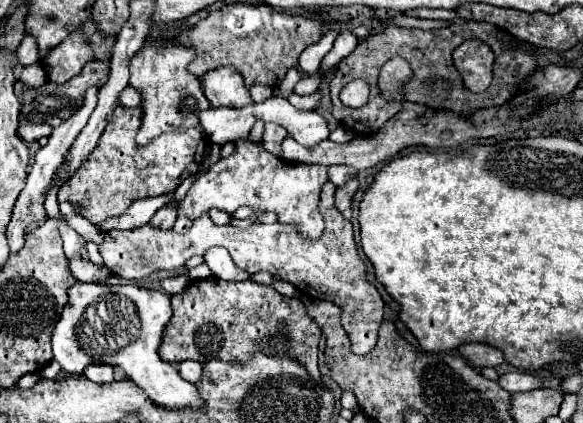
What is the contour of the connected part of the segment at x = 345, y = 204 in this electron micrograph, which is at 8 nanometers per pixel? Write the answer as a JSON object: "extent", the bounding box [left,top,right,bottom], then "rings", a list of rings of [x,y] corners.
{"extent":[336,177,358,219],"rings":[[[354,177],[354,179],[350,179],[344,187],[340,187],[340,189],[336,191],[336,207],[338,207],[338,211],[340,211],[346,219],[352,219],[352,197],[354,197],[356,189],[358,189],[358,181],[356,181],[356,177]]]}

